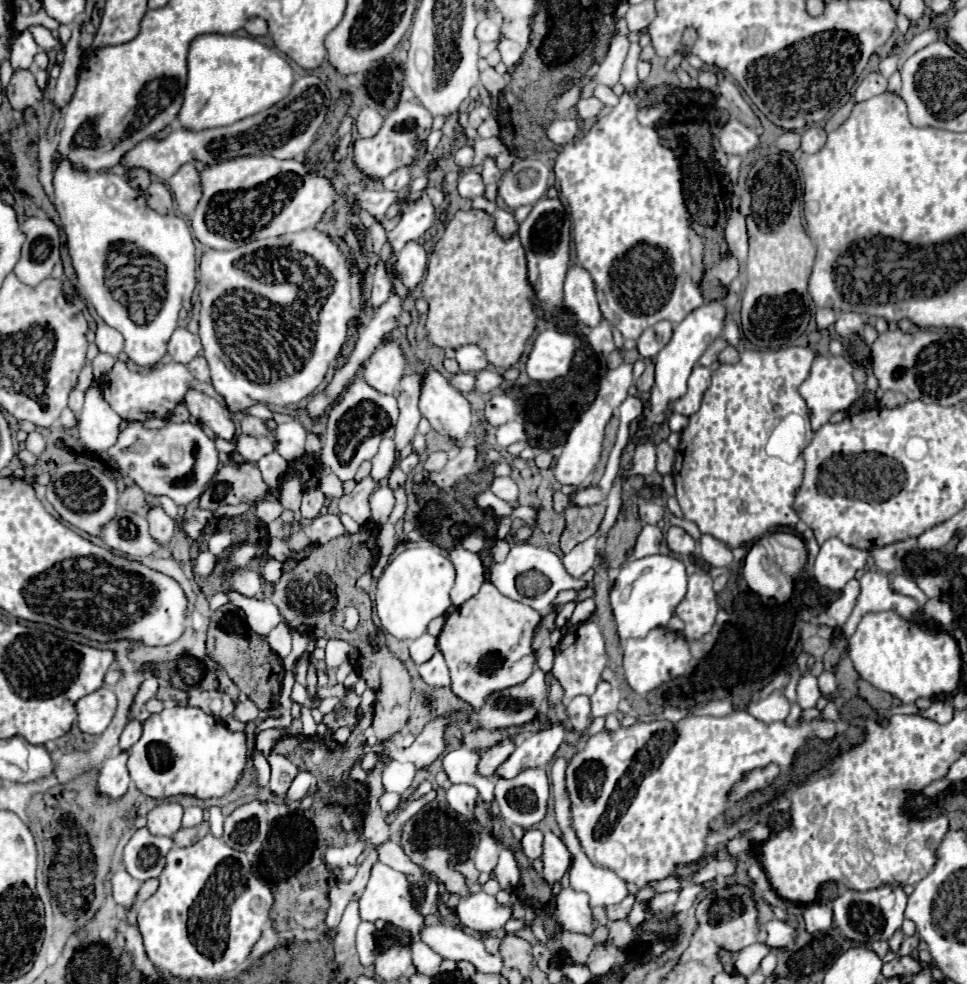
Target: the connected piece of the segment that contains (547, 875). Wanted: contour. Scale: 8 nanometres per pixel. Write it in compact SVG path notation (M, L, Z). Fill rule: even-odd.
M546 832L544 836L544 854L542 854L542 862L544 862L544 880L548 884L554 884L556 880L562 880L562 876L568 872L568 866L570 866L570 852L568 848L564 846L564 842L552 834L552 832Z

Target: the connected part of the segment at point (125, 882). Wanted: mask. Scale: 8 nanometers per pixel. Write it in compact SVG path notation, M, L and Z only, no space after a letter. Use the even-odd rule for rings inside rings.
M122 866L112 874L110 882L112 882L112 896L114 896L116 904L120 904L122 908L130 906L134 902L134 898L136 898L140 882L136 878L128 876L128 872L124 872Z

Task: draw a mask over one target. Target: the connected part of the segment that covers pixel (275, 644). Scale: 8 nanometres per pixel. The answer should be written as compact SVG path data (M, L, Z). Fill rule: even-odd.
M280 622L276 628L272 628L266 636L264 636L270 644L270 648L280 656L288 656L290 654L290 642L292 642L292 630L286 622Z

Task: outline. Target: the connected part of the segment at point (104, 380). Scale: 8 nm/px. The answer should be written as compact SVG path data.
M116 360L114 368L100 378L100 390L104 400L110 404L110 408L126 422L144 422L148 418L166 418L186 396L189 389L196 389L204 392L211 397L217 398L218 401L225 407L224 400L214 390L213 386L209 386L198 382L184 364L178 362L170 362L164 364L160 368L154 368L150 372L136 372L130 370L124 362Z

